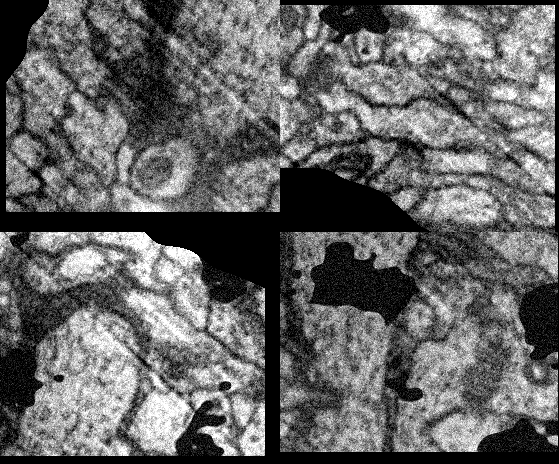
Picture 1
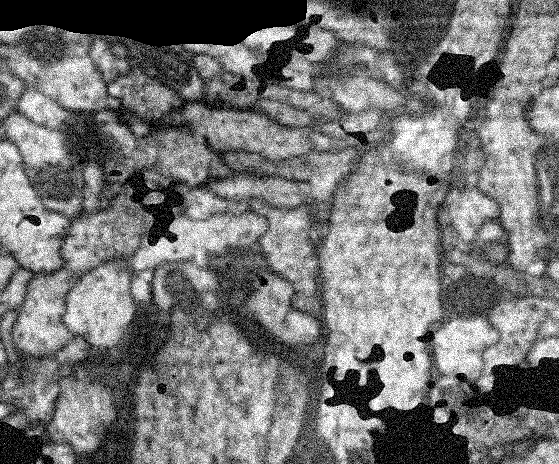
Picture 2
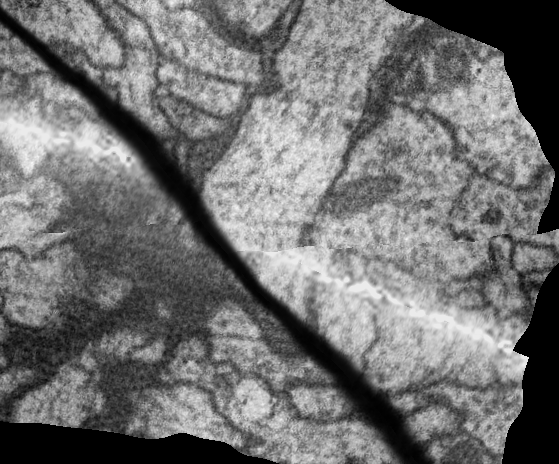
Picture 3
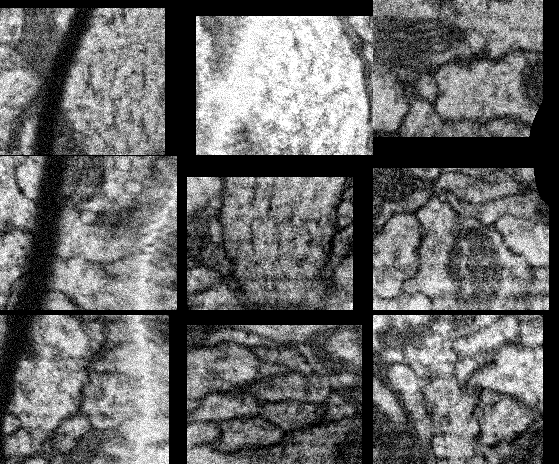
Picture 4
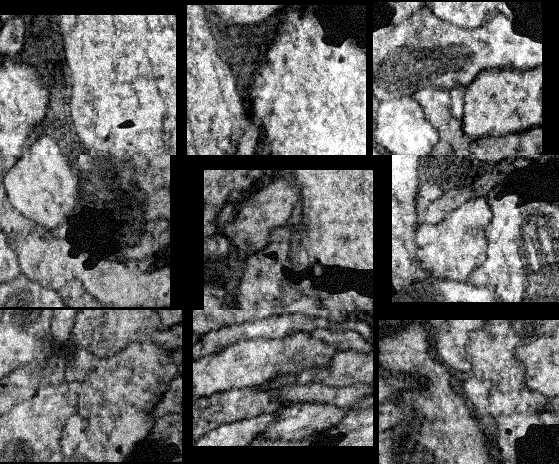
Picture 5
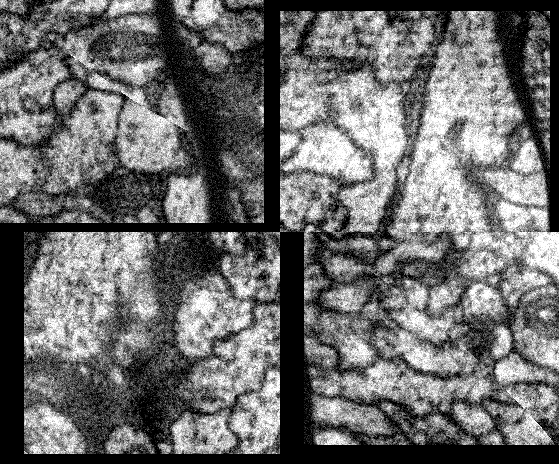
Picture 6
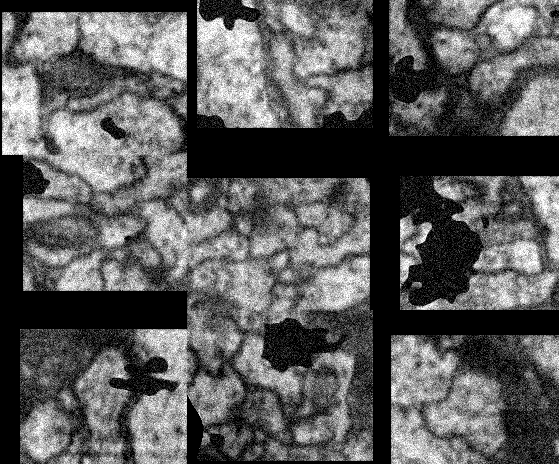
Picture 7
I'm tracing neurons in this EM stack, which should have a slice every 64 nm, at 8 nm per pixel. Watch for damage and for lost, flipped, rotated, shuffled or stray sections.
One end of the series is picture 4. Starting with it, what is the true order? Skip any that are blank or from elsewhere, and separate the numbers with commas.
4, 5, 2, 1, 6, 7, 3

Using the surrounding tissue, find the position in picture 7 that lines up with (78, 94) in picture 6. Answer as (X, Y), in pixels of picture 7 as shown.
(140, 254)

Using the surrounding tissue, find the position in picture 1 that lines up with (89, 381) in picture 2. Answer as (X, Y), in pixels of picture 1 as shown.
(109, 48)

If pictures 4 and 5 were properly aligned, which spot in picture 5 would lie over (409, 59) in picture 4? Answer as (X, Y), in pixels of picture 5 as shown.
(436, 82)

